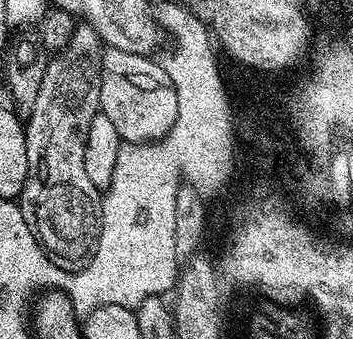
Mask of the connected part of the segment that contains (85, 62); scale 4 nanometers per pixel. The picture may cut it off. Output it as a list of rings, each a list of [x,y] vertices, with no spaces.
[[[86,24],[76,25],[66,49],[50,59],[37,95],[37,104],[25,120],[29,172],[21,195],[25,220],[33,223],[39,245],[68,272],[83,269],[99,246],[101,190],[85,172],[86,138],[105,94],[104,42]]]

